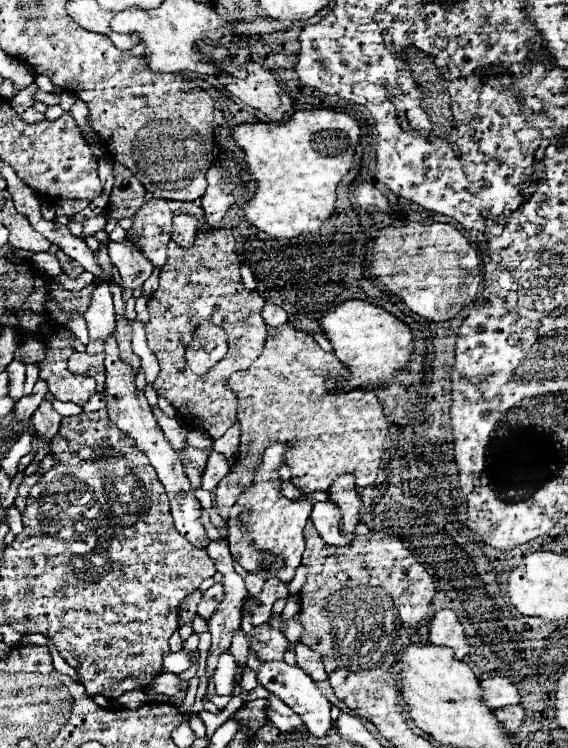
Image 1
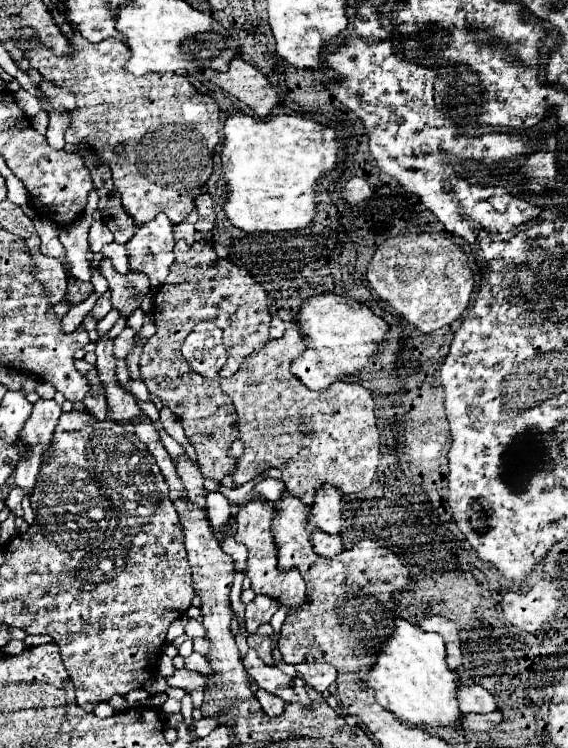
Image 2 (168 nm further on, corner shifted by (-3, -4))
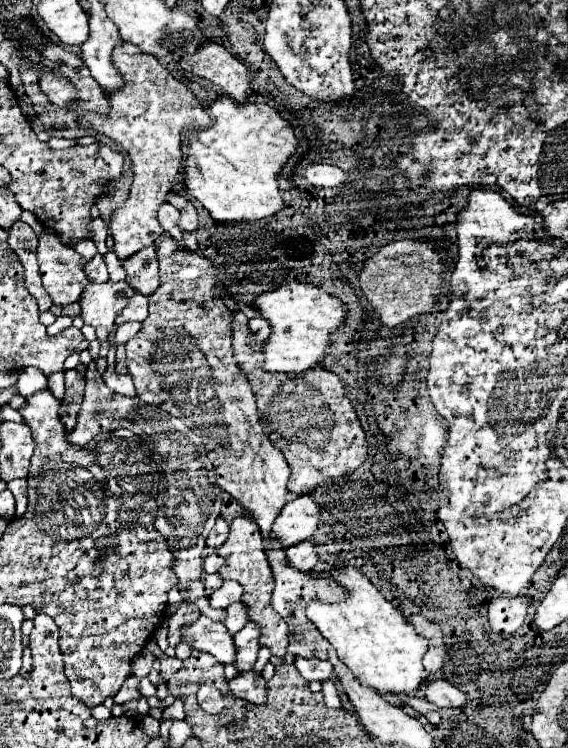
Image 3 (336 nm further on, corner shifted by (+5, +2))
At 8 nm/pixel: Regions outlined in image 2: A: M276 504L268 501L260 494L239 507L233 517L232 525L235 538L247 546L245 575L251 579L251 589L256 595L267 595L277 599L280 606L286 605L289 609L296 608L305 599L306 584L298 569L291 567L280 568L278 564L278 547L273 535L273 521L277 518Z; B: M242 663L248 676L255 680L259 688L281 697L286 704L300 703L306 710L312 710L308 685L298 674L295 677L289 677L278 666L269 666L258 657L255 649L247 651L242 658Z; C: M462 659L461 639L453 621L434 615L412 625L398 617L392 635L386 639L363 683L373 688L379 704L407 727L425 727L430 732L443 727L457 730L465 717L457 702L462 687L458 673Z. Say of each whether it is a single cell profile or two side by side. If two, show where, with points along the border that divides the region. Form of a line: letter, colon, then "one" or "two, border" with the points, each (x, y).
A: one
B: one
C: two, border (417, 626), (425, 631), (434, 631), (443, 639), (446, 663), (450, 668), (457, 670)

